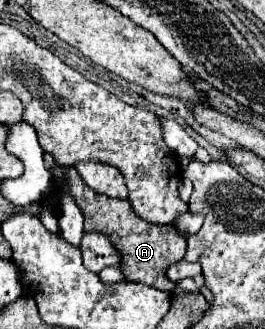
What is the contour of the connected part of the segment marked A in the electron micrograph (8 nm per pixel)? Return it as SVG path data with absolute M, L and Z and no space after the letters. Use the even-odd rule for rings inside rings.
M66 167L66 175L68 175L68 189L84 213L84 231L102 231L112 239L114 247L122 253L124 263L120 269L124 271L126 279L172 293L172 287L176 287L176 283L172 283L166 277L166 269L172 263L182 261L186 255L186 239L176 231L176 227L148 223L132 211L132 205L128 201L112 199L108 195L106 197L96 195L88 185L84 185L74 167Z

